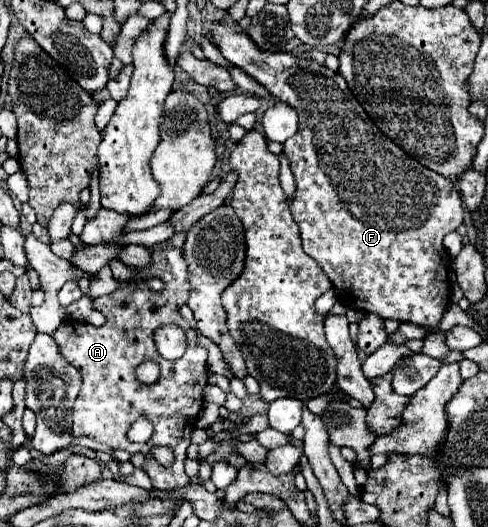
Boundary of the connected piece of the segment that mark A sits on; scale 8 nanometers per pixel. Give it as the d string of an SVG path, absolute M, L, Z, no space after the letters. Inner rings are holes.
M154 245L150 247L150 251L154 265L150 269L142 269L142 275L156 275L164 279L164 293L152 293L142 283L122 283L122 287L112 295L94 299L94 307L102 311L106 317L106 323L102 327L68 319L54 331L54 339L66 361L72 363L82 375L82 389L72 409L74 437L90 437L112 449L144 453L146 463L142 469L150 475L152 485L170 491L186 487L190 483L190 477L184 473L184 459L186 449L190 445L190 433L194 429L196 415L204 401L202 391L206 387L208 369L206 351L196 345L196 333L192 331L188 321L182 319L182 315L178 313L178 307L188 301L188 271L182 251L164 245ZM168 323L184 327L188 339L186 353L174 361L164 359L154 343L156 329ZM146 359L160 365L160 379L152 385L138 383L134 375L134 369ZM136 419L148 419L154 425L154 433L146 443L132 443L128 439L128 429ZM154 445L172 447L176 459L170 467L162 467L150 455L150 449Z

